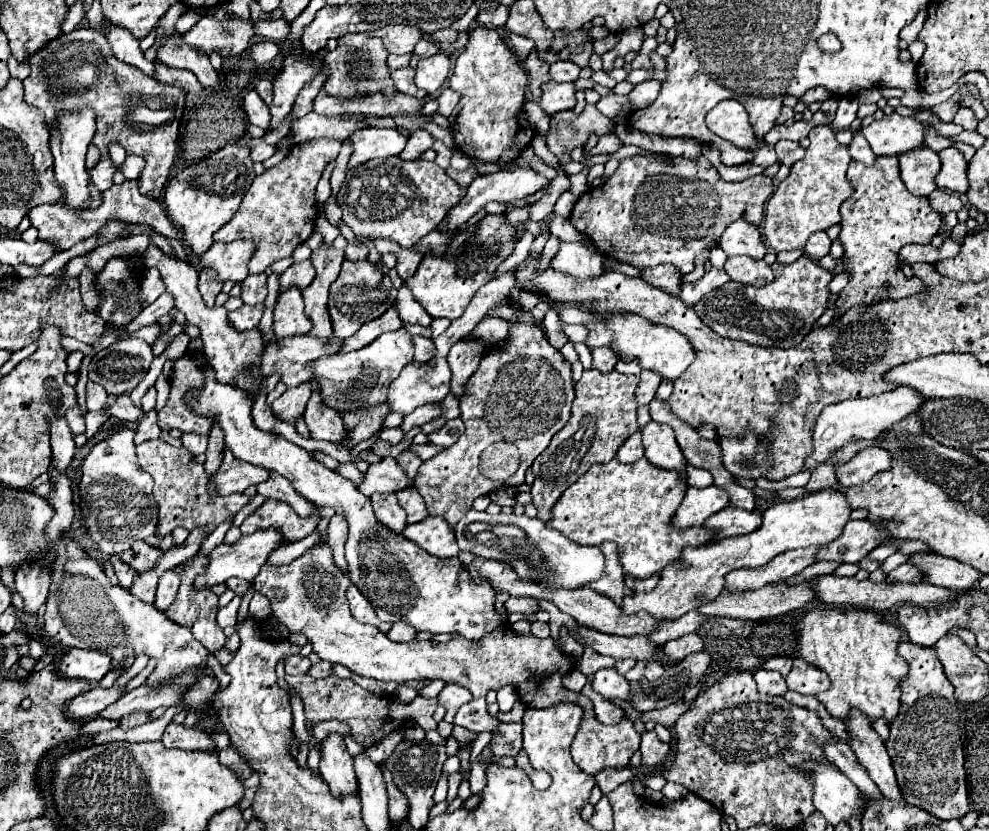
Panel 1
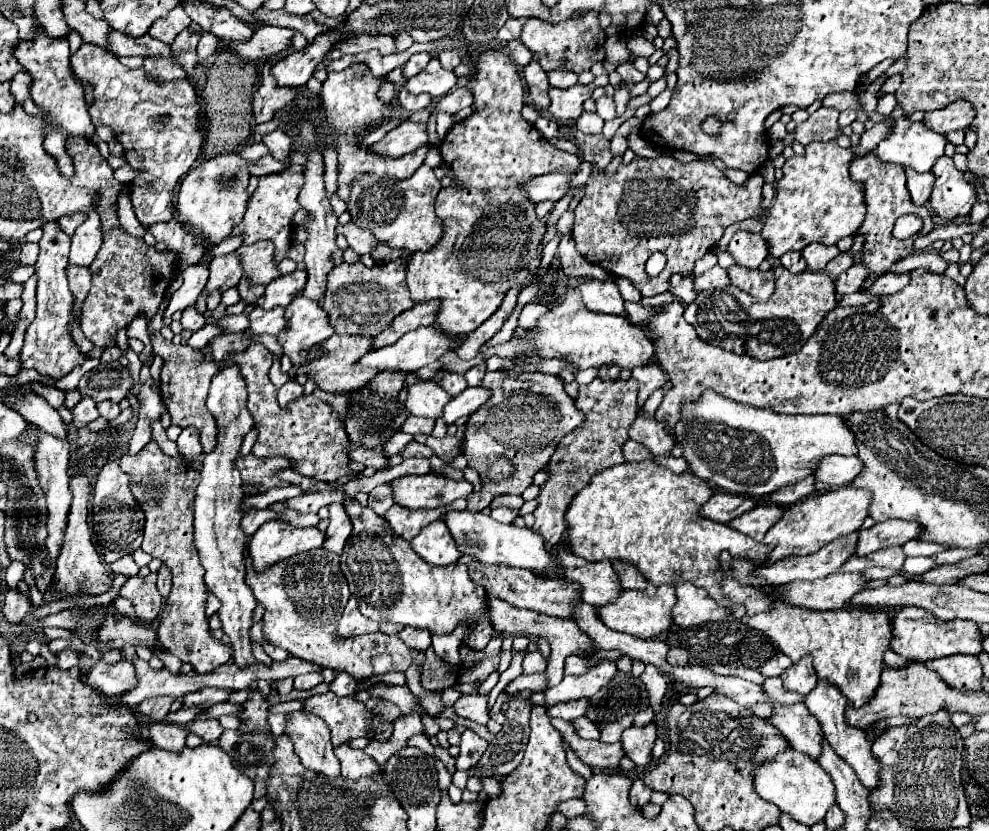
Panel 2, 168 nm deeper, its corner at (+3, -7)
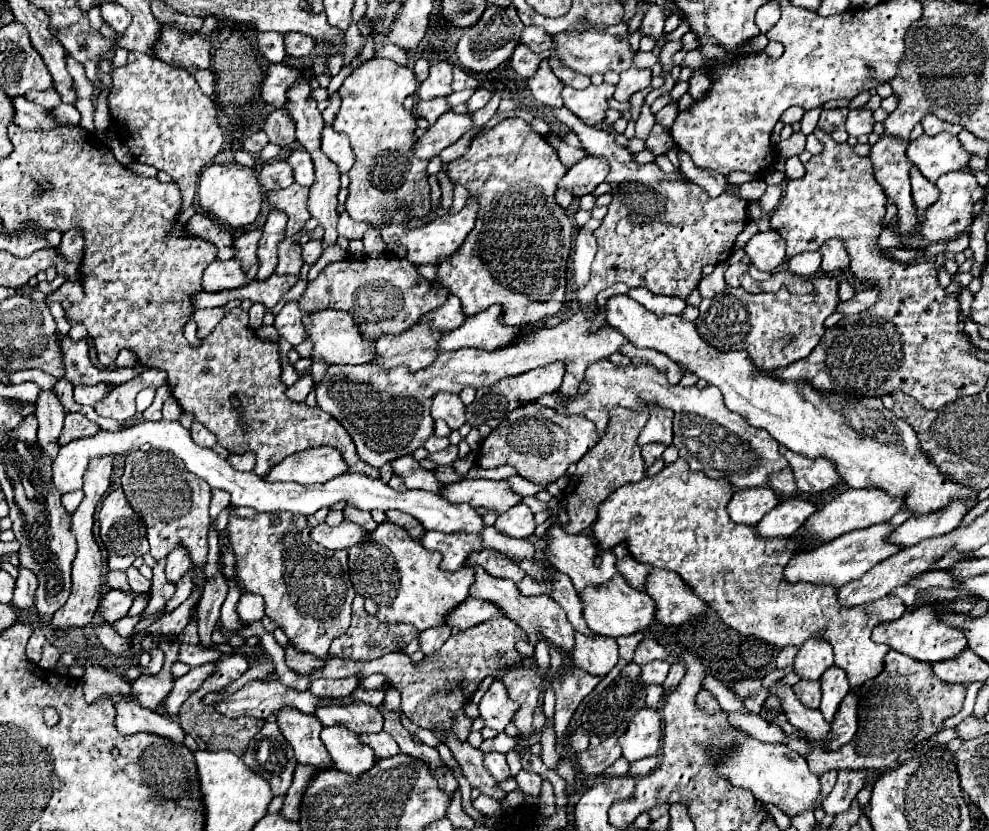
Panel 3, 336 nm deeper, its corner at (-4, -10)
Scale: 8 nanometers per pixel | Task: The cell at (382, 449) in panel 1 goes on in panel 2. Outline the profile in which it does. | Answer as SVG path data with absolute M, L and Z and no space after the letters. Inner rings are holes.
M414 441L414 443L410 443L410 445L402 451L402 455L404 455L404 457L432 457L434 451L432 451L430 447Z

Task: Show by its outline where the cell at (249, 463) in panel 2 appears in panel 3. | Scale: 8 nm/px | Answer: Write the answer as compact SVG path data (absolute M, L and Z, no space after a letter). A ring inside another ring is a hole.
M311 448L297 454L287 456L279 464L275 464L267 476L269 482L297 482L303 486L323 484L339 474L347 472L347 464L335 448Z

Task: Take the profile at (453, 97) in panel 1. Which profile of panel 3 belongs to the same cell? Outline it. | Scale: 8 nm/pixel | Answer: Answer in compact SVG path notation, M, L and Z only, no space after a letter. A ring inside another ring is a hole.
M477 88L475 94L467 100L467 112L475 112L475 110L483 108L483 106L489 102L489 98L491 98L491 90L487 90L487 88Z

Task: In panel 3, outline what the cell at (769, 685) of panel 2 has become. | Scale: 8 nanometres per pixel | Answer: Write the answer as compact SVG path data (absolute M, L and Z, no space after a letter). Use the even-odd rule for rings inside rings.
M801 680L793 688L795 688L795 696L799 696L799 700L807 708L819 708L819 700L821 700L821 684L819 682Z

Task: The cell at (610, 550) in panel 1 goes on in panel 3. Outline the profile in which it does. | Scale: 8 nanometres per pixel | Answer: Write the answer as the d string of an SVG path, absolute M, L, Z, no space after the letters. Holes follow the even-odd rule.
M555 526L549 532L549 542L547 542L547 558L549 562L563 574L567 574L573 580L573 586L577 592L583 592L583 588L587 588L589 584L603 584L607 580L611 580L611 576L615 576L617 568L615 568L615 554L613 552L603 552L601 554L601 564L593 566L593 560L597 556L597 548L593 538L585 536L585 534L567 534L563 532L559 526Z

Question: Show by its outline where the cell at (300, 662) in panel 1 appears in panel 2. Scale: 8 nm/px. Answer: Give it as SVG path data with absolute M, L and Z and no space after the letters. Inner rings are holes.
M308 673L308 675L300 675L300 677L296 677L296 681L294 681L294 687L296 689L312 689L312 687L316 687L316 685L320 685L324 681L324 677L318 673Z

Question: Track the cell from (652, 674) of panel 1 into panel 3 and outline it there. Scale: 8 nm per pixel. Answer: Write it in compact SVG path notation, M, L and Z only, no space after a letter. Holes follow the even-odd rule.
M653 660L649 664L645 664L641 668L641 678L645 684L659 684L663 686L663 680L667 678L667 670L669 670L669 664L663 662L663 660Z

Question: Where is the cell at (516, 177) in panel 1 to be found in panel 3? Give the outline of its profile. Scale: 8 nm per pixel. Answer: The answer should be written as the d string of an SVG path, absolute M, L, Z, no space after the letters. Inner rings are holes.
M589 156L577 162L575 166L571 166L567 174L561 178L561 182L557 184L557 188L571 190L575 198L581 198L585 194L591 194L593 188L605 180L607 172L609 172L607 160Z

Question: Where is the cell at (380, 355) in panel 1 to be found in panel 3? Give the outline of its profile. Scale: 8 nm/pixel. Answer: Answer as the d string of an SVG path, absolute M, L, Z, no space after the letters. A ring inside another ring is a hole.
M493 304L485 312L465 318L465 324L445 332L437 342L437 352L455 352L459 348L485 348L495 350L507 346L517 338L519 328L499 322L501 306Z

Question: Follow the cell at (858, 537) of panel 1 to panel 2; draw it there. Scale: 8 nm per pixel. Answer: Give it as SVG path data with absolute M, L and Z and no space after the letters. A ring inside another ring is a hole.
M894 519L894 521L876 523L870 529L860 529L860 545L856 555L864 557L884 547L904 545L906 541L916 539L920 533L922 533L922 525L916 521Z

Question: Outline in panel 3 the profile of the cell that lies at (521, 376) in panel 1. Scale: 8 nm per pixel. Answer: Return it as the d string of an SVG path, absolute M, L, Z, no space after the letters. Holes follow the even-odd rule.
M527 402L511 412L507 424L497 426L483 442L477 452L477 464L483 468L497 468L509 464L519 476L533 484L547 486L565 474L569 464L575 464L587 450L597 444L599 436L595 424L585 416L563 416L553 408L537 402Z

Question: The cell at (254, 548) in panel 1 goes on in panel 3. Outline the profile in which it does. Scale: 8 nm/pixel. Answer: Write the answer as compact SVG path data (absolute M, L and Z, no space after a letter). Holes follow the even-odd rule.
M345 520L335 528L331 528L327 524L319 524L317 528L311 530L311 540L321 544L323 548L329 548L329 550L351 548L357 542L361 542L363 536L365 536L363 528L359 528L353 522L345 522Z

